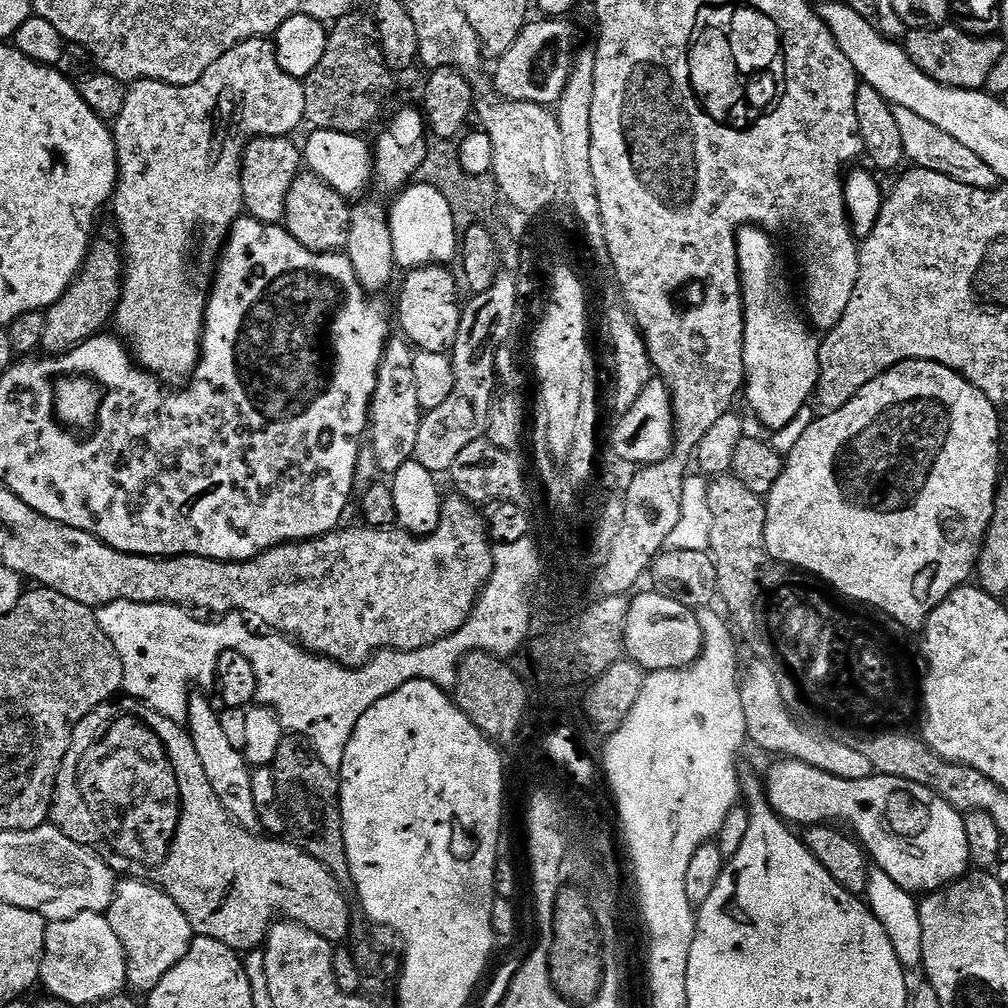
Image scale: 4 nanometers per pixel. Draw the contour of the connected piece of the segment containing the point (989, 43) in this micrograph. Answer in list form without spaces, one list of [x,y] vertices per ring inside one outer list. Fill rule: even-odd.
[[[958,26],[917,28],[903,37],[902,47],[909,59],[916,63],[934,82],[946,88],[970,88],[980,90],[987,85],[990,70],[1002,58],[1006,44],[996,40],[995,35],[974,36],[963,32]]]

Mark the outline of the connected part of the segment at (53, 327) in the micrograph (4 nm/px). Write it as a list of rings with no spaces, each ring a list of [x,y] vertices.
[[[97,239],[89,247],[88,257],[80,267],[80,273],[72,280],[72,285],[58,298],[58,302],[51,304],[44,312],[45,329],[42,330],[42,342],[40,348],[48,356],[60,356],[63,352],[69,352],[77,348],[79,344],[85,344],[91,336],[97,335],[104,323],[109,323],[113,317],[113,308],[117,300],[120,299],[120,286],[122,283],[122,252],[115,243],[111,244],[108,240]]]

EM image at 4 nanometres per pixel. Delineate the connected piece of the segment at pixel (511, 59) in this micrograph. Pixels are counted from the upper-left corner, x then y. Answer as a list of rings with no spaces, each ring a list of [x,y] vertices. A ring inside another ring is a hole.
[[[539,18],[525,23],[514,46],[495,61],[497,97],[531,104],[555,105],[574,67],[572,28],[564,18]]]

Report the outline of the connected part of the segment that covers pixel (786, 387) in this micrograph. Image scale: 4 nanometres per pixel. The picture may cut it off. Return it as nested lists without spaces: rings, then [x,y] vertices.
[[[745,226],[735,236],[736,262],[740,266],[740,287],[744,300],[744,388],[746,396],[748,392],[748,404],[753,414],[768,430],[786,426],[798,410],[806,407],[813,399],[820,373],[820,340],[809,321],[798,308],[796,313],[792,305],[792,296],[780,277],[780,256],[772,240],[773,237],[763,228],[755,226]]]

